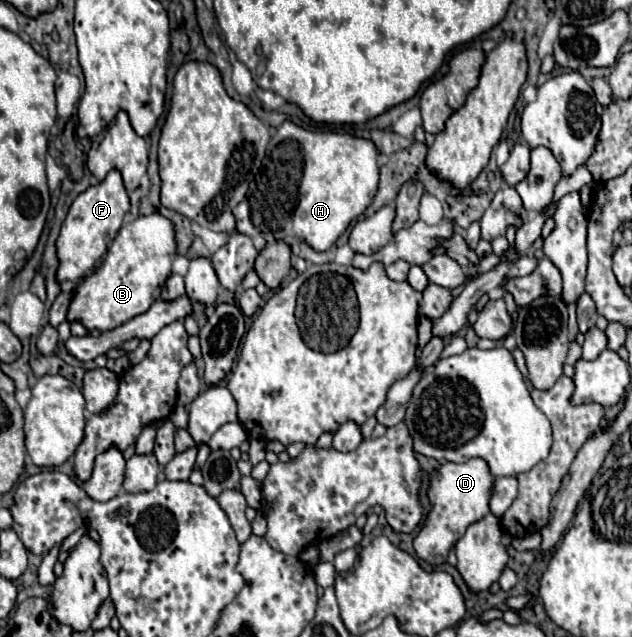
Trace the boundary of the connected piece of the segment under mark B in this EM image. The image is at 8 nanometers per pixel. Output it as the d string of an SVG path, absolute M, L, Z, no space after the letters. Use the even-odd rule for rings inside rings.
M162 215L138 217L118 231L116 239L108 247L102 265L88 275L74 293L68 309L68 321L80 321L88 331L112 331L124 325L128 319L146 313L170 277L172 261L176 257L174 225Z

